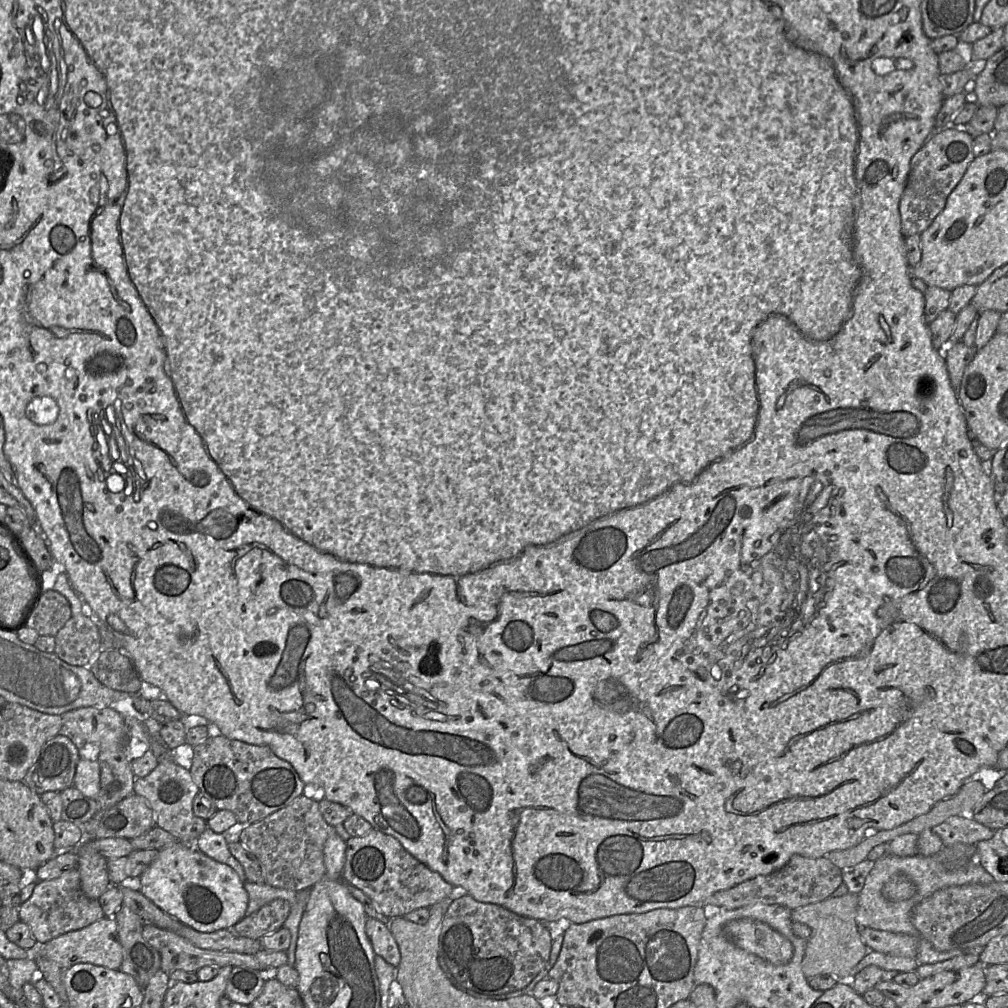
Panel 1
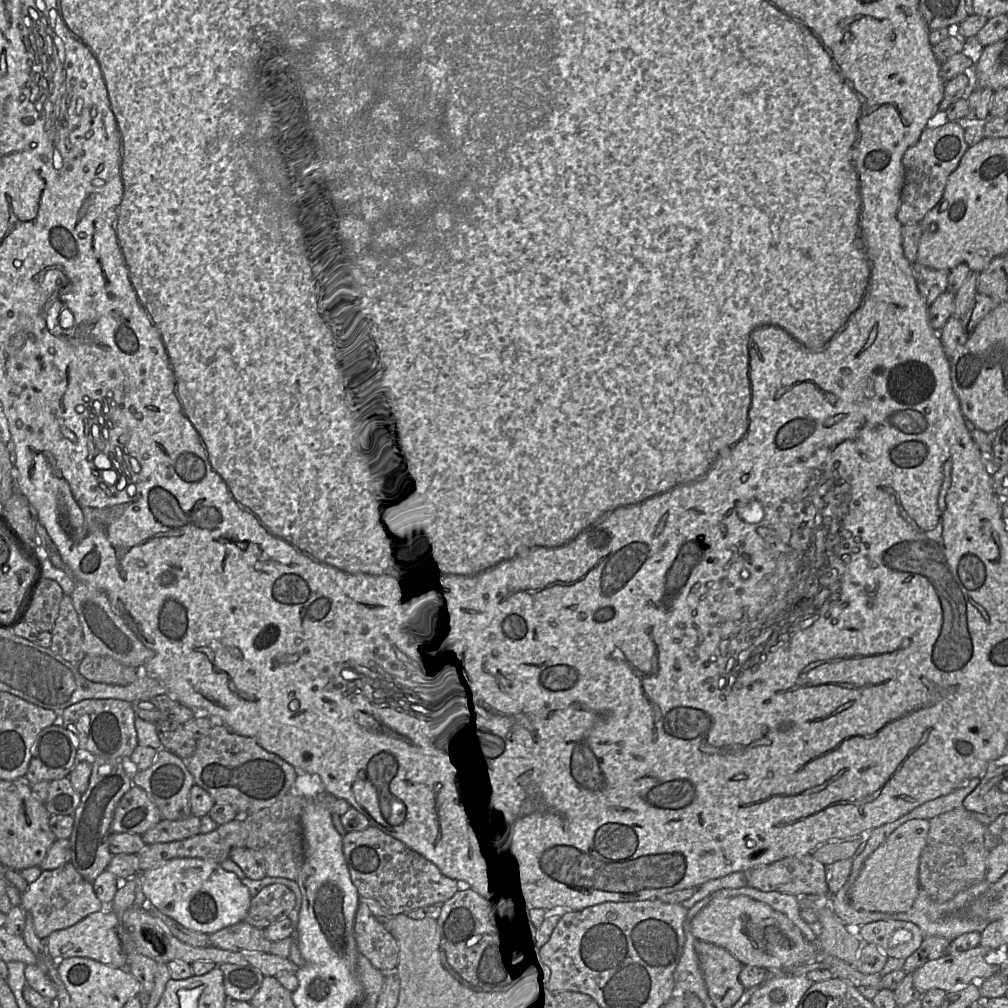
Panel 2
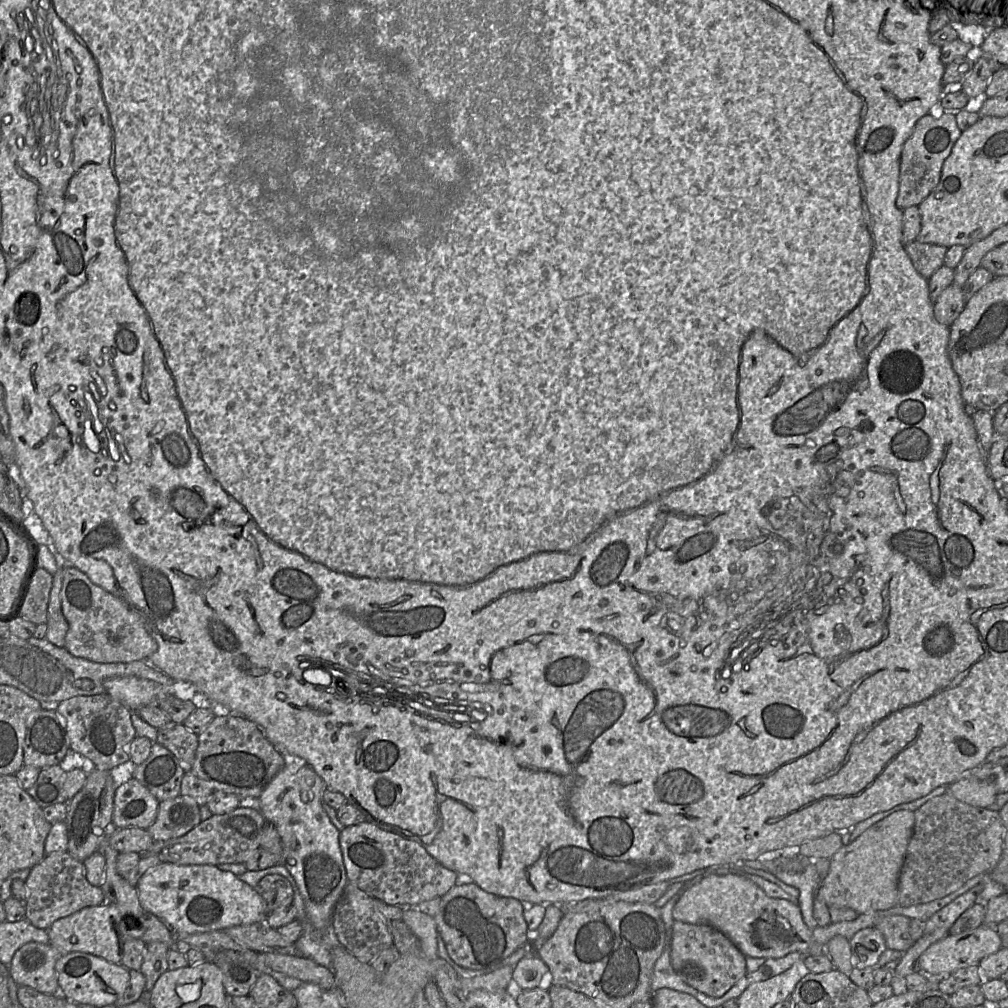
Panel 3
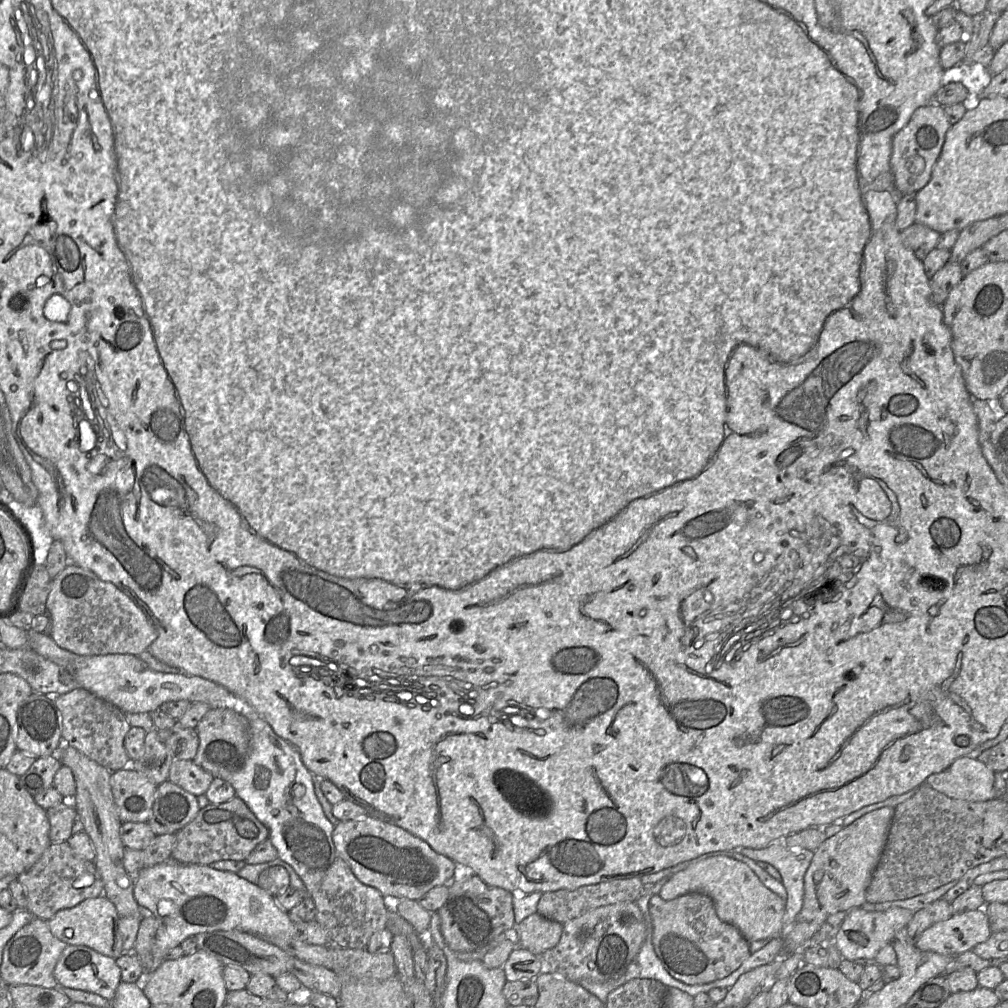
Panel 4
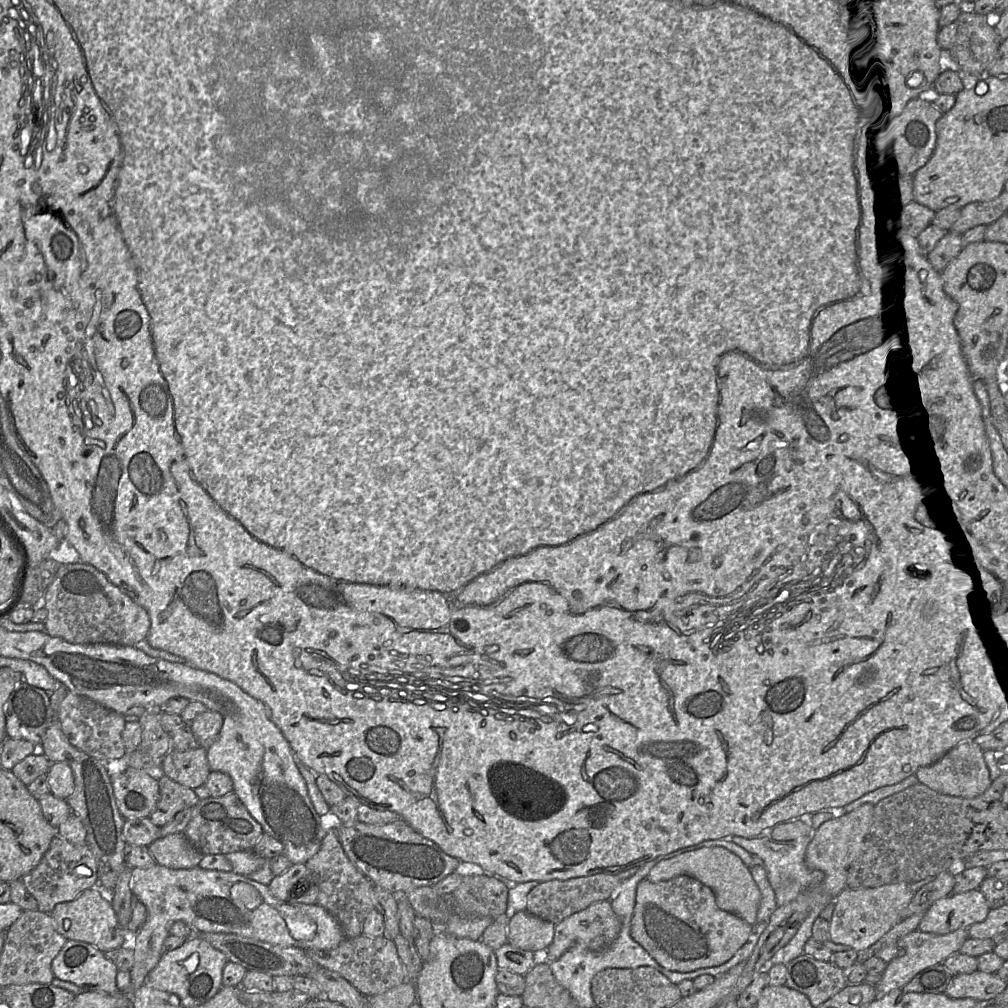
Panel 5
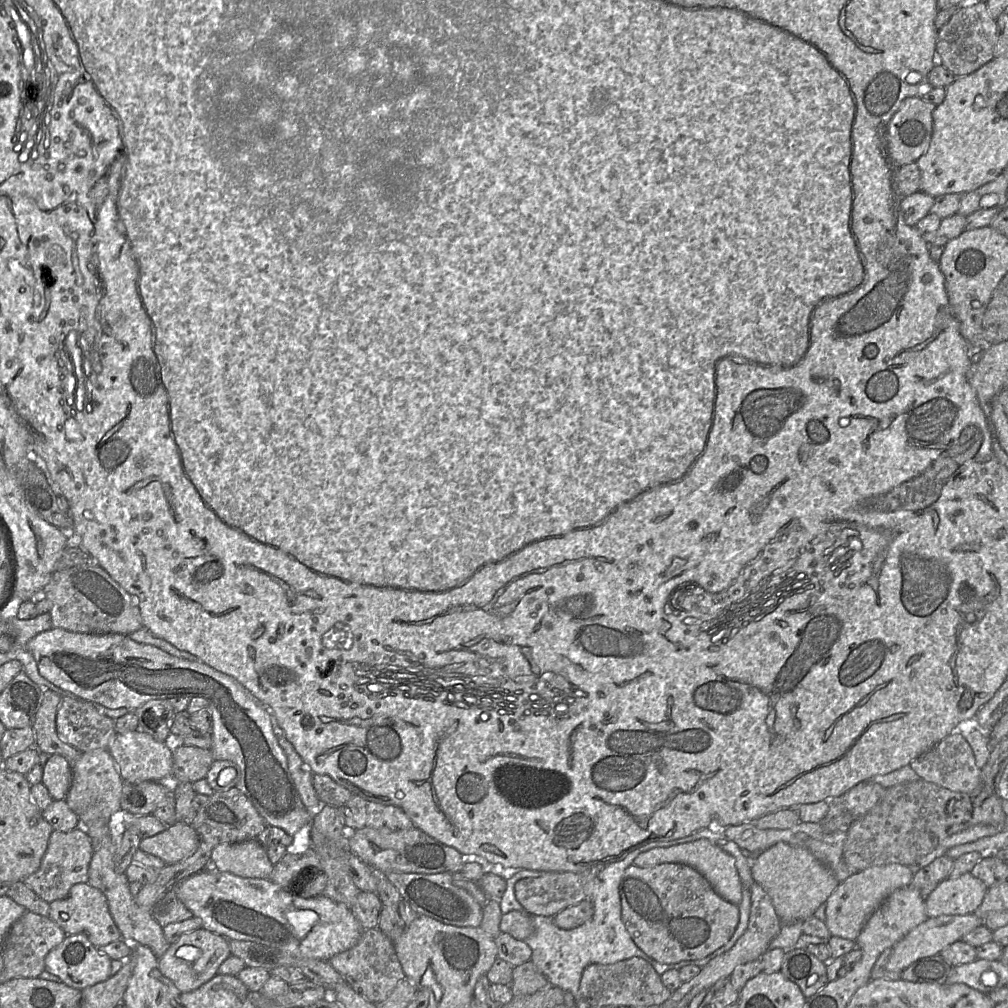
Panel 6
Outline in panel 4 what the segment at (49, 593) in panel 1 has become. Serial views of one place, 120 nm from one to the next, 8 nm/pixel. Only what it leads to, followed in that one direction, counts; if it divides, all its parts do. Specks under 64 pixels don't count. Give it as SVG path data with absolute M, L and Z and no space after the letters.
M37 565L23 594L20 611L38 616L46 613L46 601L52 579L45 565Z

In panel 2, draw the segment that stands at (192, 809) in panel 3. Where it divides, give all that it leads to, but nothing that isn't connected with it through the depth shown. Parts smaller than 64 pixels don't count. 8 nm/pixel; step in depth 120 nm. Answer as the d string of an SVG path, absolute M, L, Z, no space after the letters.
M190 815L181 820L161 819L153 828L141 835L146 845L183 840L199 834L200 818Z

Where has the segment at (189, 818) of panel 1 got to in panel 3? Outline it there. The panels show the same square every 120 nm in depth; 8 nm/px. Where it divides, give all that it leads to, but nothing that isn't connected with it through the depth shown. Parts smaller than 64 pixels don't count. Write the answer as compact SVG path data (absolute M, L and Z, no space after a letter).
M153 743L148 758L138 765L133 778L159 801L180 795L182 777L187 769L169 750Z

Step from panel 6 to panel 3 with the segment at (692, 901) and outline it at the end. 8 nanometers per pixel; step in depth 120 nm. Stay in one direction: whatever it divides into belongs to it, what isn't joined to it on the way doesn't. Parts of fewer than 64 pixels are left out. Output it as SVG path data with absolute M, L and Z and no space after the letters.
M674 920L669 931L671 965L689 986L713 998L725 995L747 974L746 956L722 932L707 924Z

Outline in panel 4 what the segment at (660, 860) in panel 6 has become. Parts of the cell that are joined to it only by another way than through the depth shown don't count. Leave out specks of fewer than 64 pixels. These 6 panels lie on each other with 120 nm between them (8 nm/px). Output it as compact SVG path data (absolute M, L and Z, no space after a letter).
M702 855L684 864L687 864L685 868L667 877L658 894L662 899L672 900L691 892L703 893L712 899L719 918L735 926L749 942L784 937L785 900L764 886L743 862L727 855Z

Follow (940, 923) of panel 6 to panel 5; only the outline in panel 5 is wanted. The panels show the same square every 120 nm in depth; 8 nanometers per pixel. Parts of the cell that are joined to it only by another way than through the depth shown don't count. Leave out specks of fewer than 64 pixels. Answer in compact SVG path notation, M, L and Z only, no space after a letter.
M916 929L899 938L896 942L898 954L887 963L886 969L875 985L876 996L883 996L894 989L903 989L921 970L934 964L943 963L950 955L961 950L968 937L968 930L958 929L948 934L934 934Z

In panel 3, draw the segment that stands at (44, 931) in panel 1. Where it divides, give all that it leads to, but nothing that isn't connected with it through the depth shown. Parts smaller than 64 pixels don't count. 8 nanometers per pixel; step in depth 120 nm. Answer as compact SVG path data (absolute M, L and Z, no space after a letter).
M68 851L45 855L41 862L31 868L24 883L27 888L24 902L25 918L40 929L47 930L58 919L83 908L104 903L102 888L88 882L83 864L73 858Z

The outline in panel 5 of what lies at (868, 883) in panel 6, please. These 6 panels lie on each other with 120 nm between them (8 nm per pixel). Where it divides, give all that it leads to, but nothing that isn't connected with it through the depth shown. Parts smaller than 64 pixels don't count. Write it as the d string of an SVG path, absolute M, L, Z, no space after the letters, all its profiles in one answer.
M899 882L876 888L846 887L833 901L834 911L829 921L830 940L858 953L866 952L905 918L905 910L914 896L911 885Z

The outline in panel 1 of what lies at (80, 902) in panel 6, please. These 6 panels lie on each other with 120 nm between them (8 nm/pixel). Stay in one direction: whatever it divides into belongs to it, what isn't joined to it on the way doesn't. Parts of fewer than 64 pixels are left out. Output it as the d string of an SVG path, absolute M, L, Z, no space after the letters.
M103 917L82 929L67 932L39 945L41 946L41 953L57 963L62 969L67 969L75 964L90 963L118 970L123 961L123 949L119 941L117 922L114 917Z

